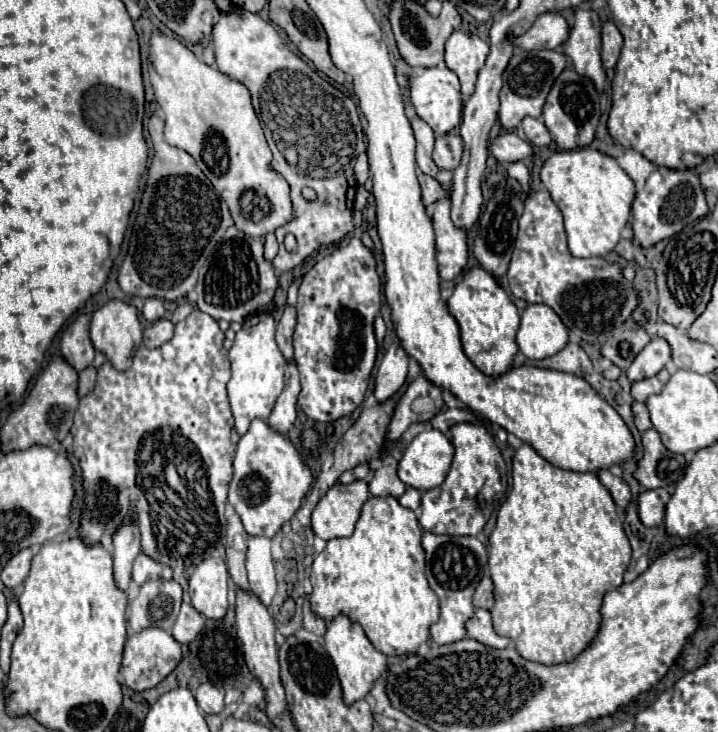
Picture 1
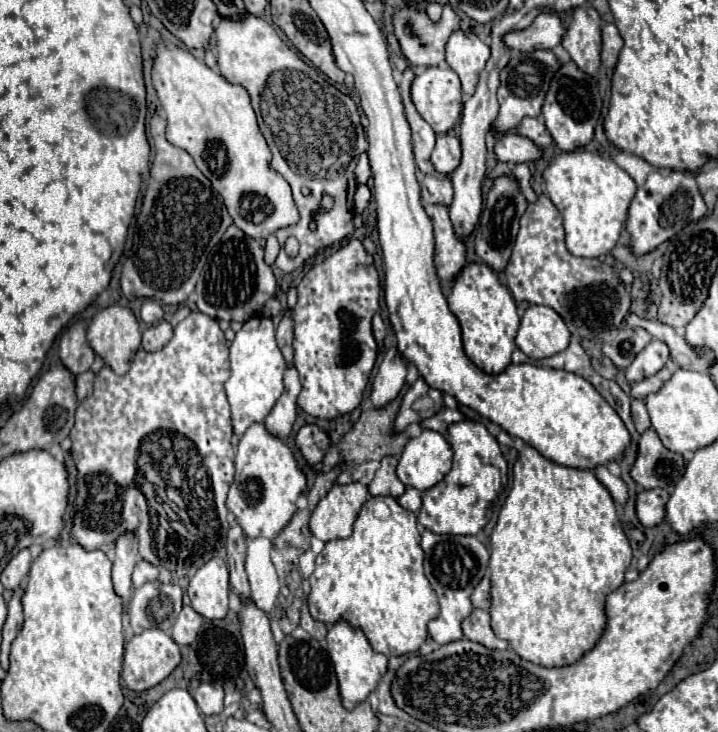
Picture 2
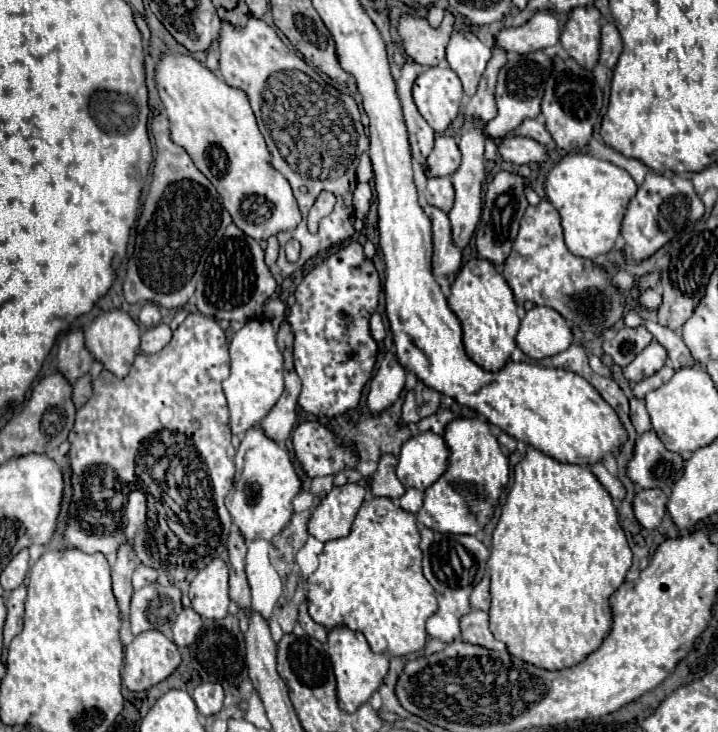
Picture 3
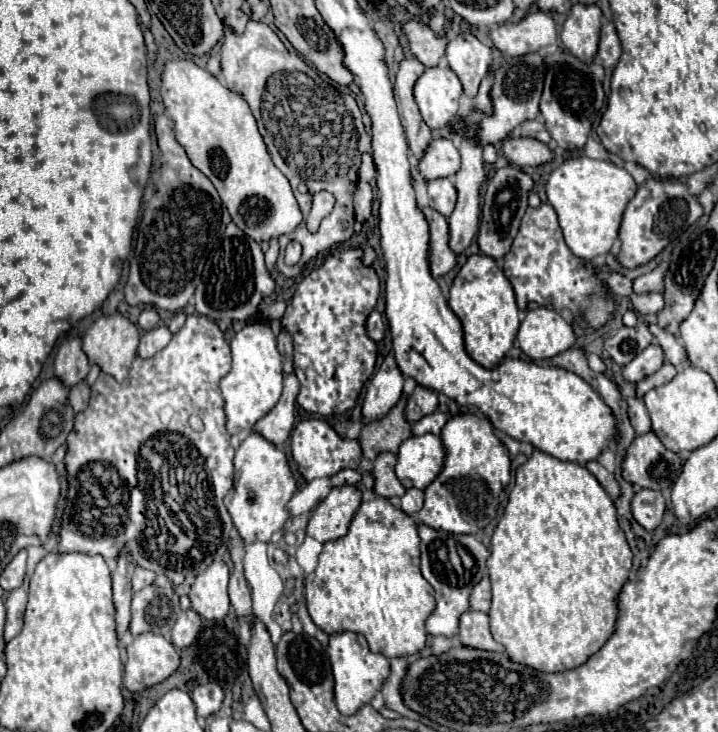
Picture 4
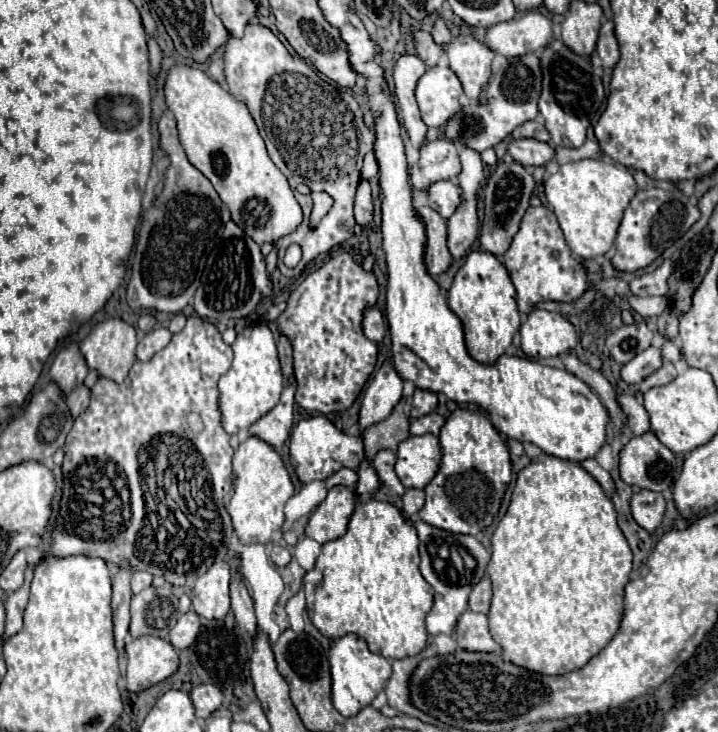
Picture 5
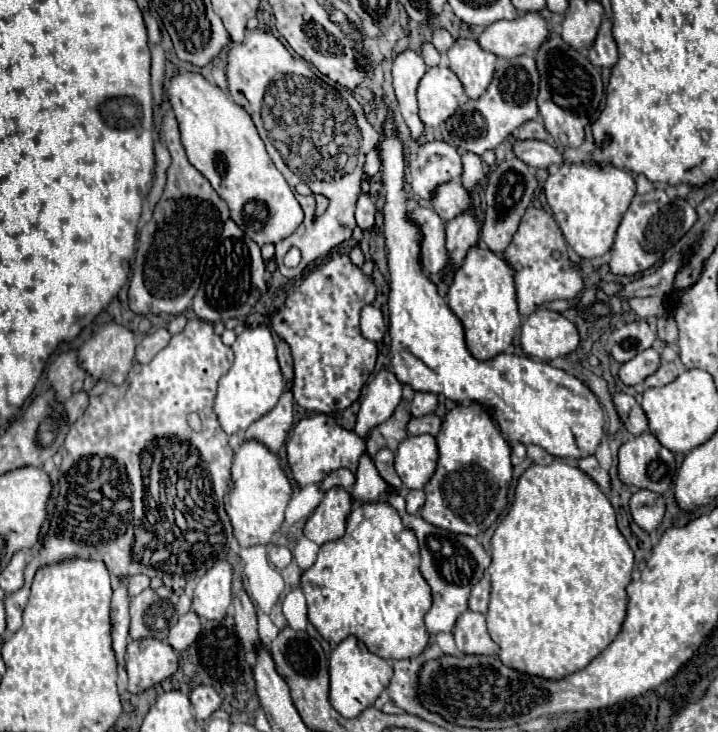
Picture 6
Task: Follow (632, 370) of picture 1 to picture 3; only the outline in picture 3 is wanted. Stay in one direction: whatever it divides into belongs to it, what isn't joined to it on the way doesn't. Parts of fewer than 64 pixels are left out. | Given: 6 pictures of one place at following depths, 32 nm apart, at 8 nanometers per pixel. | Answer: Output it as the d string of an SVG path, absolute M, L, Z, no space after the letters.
M652 340L650 346L646 346L646 348L634 358L634 362L624 368L624 378L626 378L628 382L632 382L632 384L634 384L634 382L640 382L642 378L648 378L648 376L656 374L656 372L664 366L666 358L668 358L666 348L664 348L660 342Z

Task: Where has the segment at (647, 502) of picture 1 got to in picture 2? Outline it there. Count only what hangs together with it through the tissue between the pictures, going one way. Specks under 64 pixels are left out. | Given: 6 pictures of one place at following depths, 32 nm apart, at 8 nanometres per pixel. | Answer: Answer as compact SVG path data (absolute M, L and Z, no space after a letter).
M654 488L654 490L642 490L636 498L636 514L638 520L646 526L658 526L664 516L666 516L666 498L668 492L662 488Z

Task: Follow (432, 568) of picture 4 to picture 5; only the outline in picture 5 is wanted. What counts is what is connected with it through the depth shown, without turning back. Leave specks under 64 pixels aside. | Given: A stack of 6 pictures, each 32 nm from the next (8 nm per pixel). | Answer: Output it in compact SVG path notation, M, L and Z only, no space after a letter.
M416 520L414 524L420 538L420 558L422 558L420 572L424 580L434 588L434 608L426 618L426 630L432 636L436 634L452 636L456 632L458 616L468 610L468 596L472 586L484 576L490 552L474 536L438 530L422 520Z

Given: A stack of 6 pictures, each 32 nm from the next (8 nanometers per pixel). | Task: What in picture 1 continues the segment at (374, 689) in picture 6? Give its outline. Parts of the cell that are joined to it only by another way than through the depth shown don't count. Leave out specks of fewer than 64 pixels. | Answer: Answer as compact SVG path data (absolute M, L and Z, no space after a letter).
M338 614L326 624L326 634L324 634L324 648L330 654L336 674L342 684L344 692L344 702L352 704L356 700L362 700L366 692L374 686L374 682L384 674L386 670L386 656L378 652L372 642L366 638L362 626L358 622L352 622L346 614Z

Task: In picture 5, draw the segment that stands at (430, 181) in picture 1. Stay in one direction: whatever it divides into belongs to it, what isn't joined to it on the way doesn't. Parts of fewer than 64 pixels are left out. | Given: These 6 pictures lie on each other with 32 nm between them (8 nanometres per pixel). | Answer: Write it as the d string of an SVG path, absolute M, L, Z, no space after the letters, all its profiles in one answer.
M454 178L434 182L434 186L430 186L423 192L427 194L429 206L432 206L446 220L456 212L460 204L460 188Z

